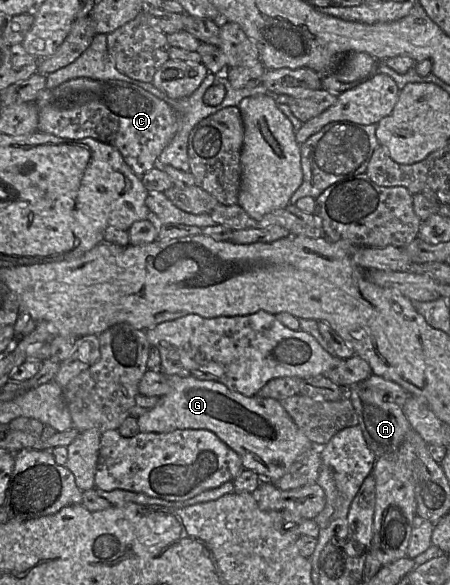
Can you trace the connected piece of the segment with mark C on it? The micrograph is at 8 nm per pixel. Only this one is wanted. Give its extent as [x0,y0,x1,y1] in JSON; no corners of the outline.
[35,78,178,177]

